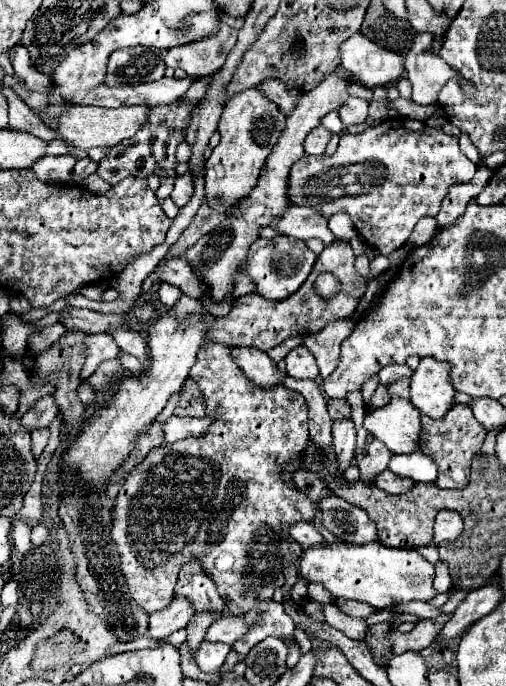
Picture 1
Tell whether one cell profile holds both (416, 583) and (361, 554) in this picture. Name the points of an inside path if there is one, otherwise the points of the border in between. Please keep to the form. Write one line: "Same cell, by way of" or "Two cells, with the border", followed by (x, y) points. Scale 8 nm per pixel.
Same cell, by way of (407, 583)

